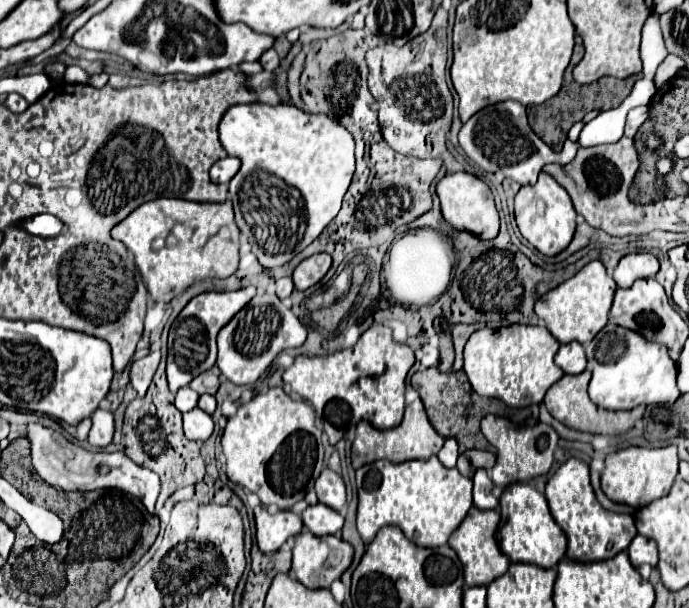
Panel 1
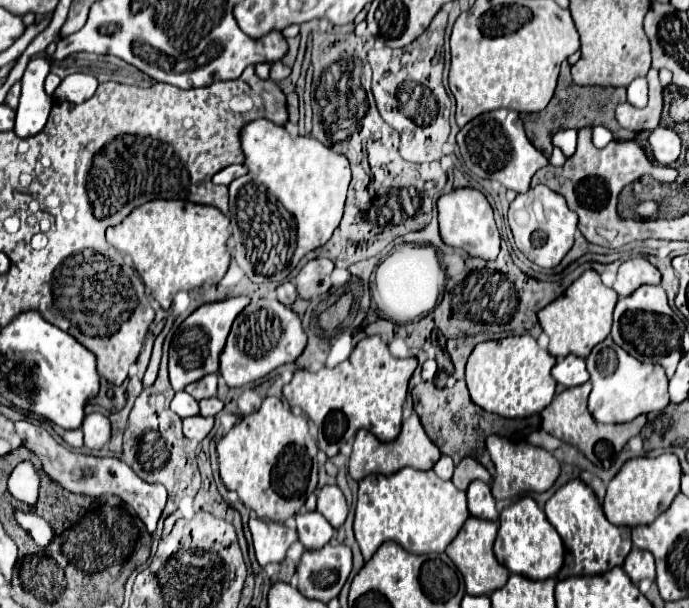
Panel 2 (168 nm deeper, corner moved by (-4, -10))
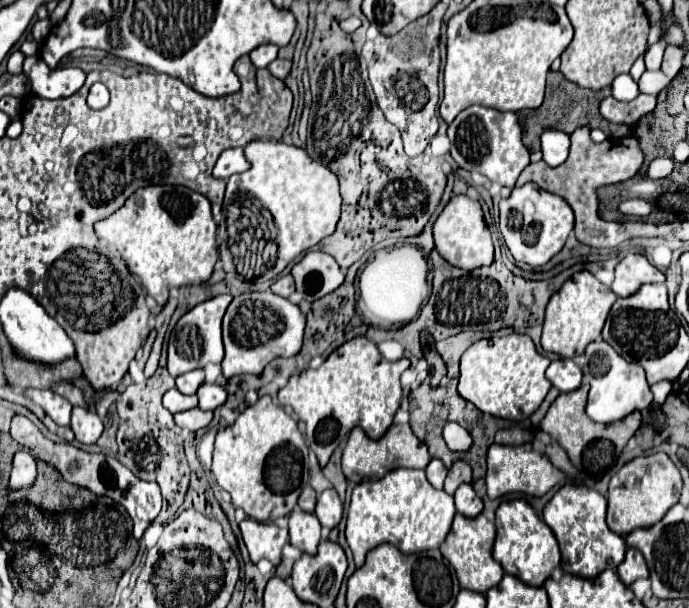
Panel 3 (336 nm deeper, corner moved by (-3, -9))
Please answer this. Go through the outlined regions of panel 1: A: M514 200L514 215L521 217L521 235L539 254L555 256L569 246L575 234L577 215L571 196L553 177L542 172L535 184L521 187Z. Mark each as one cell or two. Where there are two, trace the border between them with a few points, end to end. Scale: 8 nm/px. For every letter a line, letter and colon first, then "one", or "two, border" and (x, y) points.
A: one

